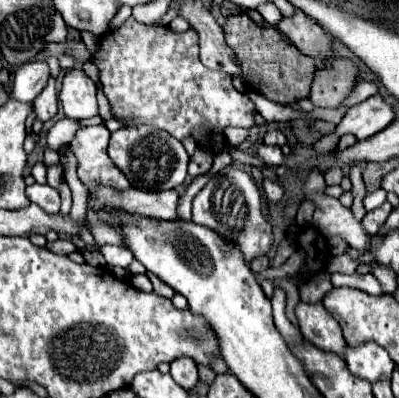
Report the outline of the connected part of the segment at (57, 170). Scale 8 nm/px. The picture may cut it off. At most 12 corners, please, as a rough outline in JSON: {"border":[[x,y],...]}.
{"border":[[61,164],[47,166],[47,184],[58,189],[64,180]]}

